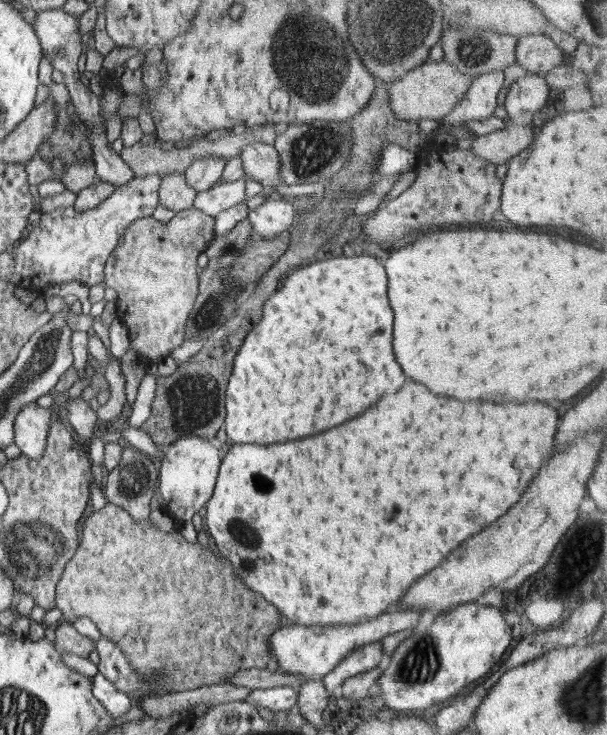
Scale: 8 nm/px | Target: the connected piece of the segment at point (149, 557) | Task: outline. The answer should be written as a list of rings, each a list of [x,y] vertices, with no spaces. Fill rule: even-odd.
[[[106,504],[102,510],[98,510],[97,512],[92,511],[90,516],[85,517],[82,521],[84,522],[84,524],[82,524],[82,542],[79,542],[79,546],[76,549],[76,552],[74,555],[72,555],[71,560],[66,564],[64,573],[61,576],[60,581],[57,582],[55,606],[62,611],[62,614],[67,621],[75,622],[81,617],[90,617],[97,624],[101,635],[106,637],[107,640],[113,641],[120,649],[122,649],[124,656],[126,656],[126,658],[128,658],[128,662],[132,664],[132,668],[136,668],[136,672],[144,673],[144,676],[146,676],[146,678],[148,678],[148,682],[150,682],[150,688],[158,688],[159,691],[163,692],[182,692],[186,690],[194,690],[194,688],[200,688],[200,686],[204,685],[224,683],[226,678],[234,676],[234,674],[236,674],[236,672],[239,670],[266,668],[268,660],[272,658],[272,653],[270,653],[271,648],[269,648],[269,638],[272,637],[272,634],[279,629],[280,618],[282,618],[282,614],[280,614],[278,608],[274,607],[272,603],[269,603],[264,597],[260,596],[260,593],[249,590],[248,586],[245,586],[245,584],[237,577],[237,574],[233,571],[233,567],[229,561],[226,560],[226,558],[224,558],[222,555],[218,556],[218,554],[214,554],[212,550],[204,549],[199,543],[190,544],[190,542],[187,542],[184,539],[184,536],[182,536],[182,534],[178,533],[177,531],[162,532],[162,530],[156,528],[156,526],[154,526],[154,524],[149,519],[142,522],[136,521],[127,511],[124,511],[118,505],[112,506],[111,504]],[[157,670],[164,670],[164,672],[168,674],[168,679],[150,681],[150,674]]]

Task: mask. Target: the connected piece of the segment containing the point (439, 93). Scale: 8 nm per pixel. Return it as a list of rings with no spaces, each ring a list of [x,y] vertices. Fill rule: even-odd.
[[[428,60],[407,75],[389,84],[388,101],[394,114],[400,119],[419,121],[422,119],[439,120],[462,101],[470,89],[473,78],[460,72],[457,67],[447,61],[434,62]]]

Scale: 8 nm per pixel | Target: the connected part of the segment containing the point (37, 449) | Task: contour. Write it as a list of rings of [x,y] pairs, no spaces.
[[[34,402],[22,407],[14,420],[14,442],[21,454],[31,459],[43,456],[51,423],[51,409]]]

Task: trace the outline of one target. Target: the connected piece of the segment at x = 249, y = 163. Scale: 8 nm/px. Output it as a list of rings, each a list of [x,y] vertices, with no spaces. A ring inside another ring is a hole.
[[[250,142],[239,153],[245,171],[245,178],[252,178],[262,184],[263,188],[282,183],[278,150],[262,142]]]

